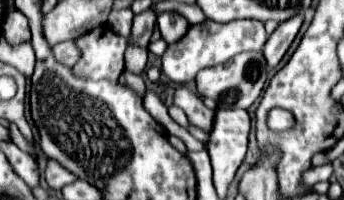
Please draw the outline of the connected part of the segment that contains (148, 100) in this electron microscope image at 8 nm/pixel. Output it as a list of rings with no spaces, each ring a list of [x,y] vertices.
[[[147,90],[147,92],[145,92],[145,96],[143,96],[143,108],[145,108],[169,134],[181,138],[189,150],[203,150],[203,148],[205,148],[205,146],[203,146],[199,140],[195,140],[185,128],[181,128],[179,124],[175,124],[175,122],[169,118],[165,104],[159,100],[159,96],[157,96],[153,90]]]

